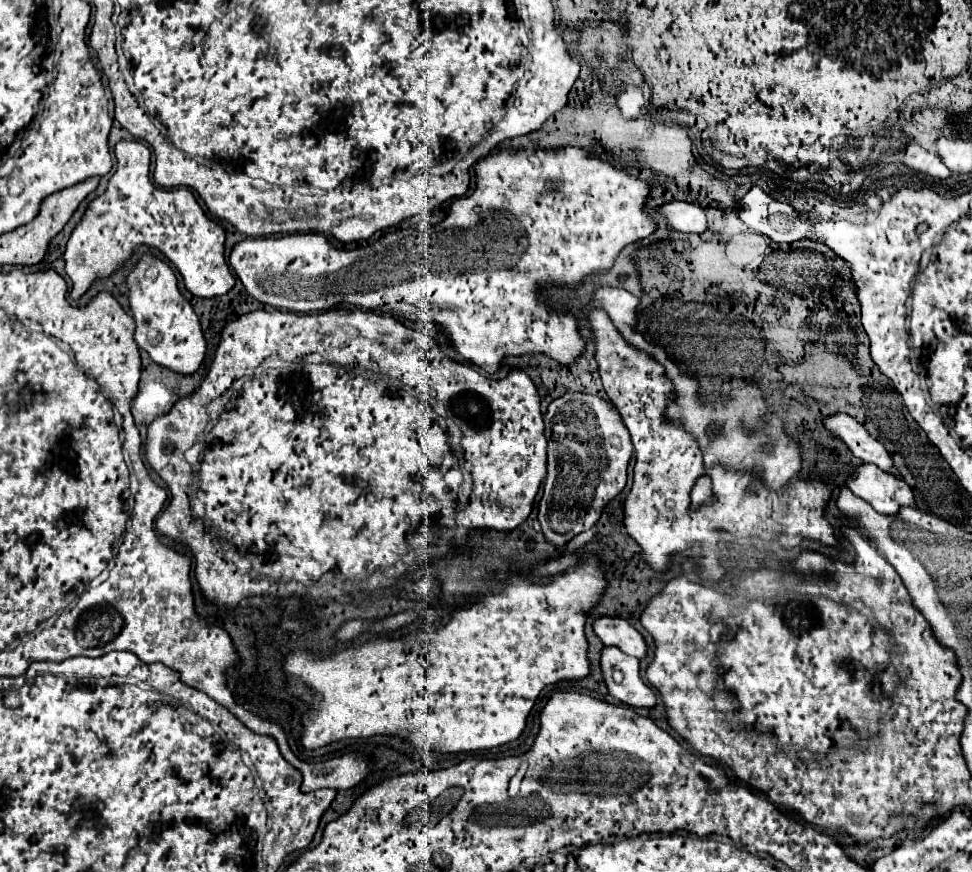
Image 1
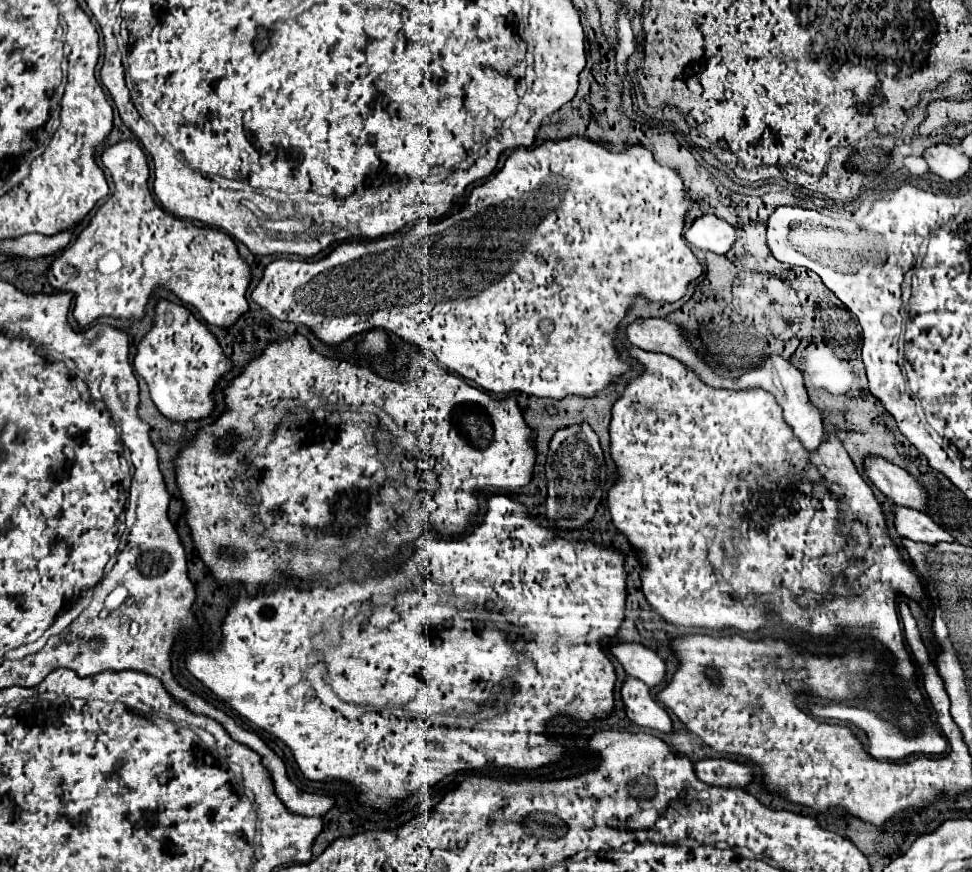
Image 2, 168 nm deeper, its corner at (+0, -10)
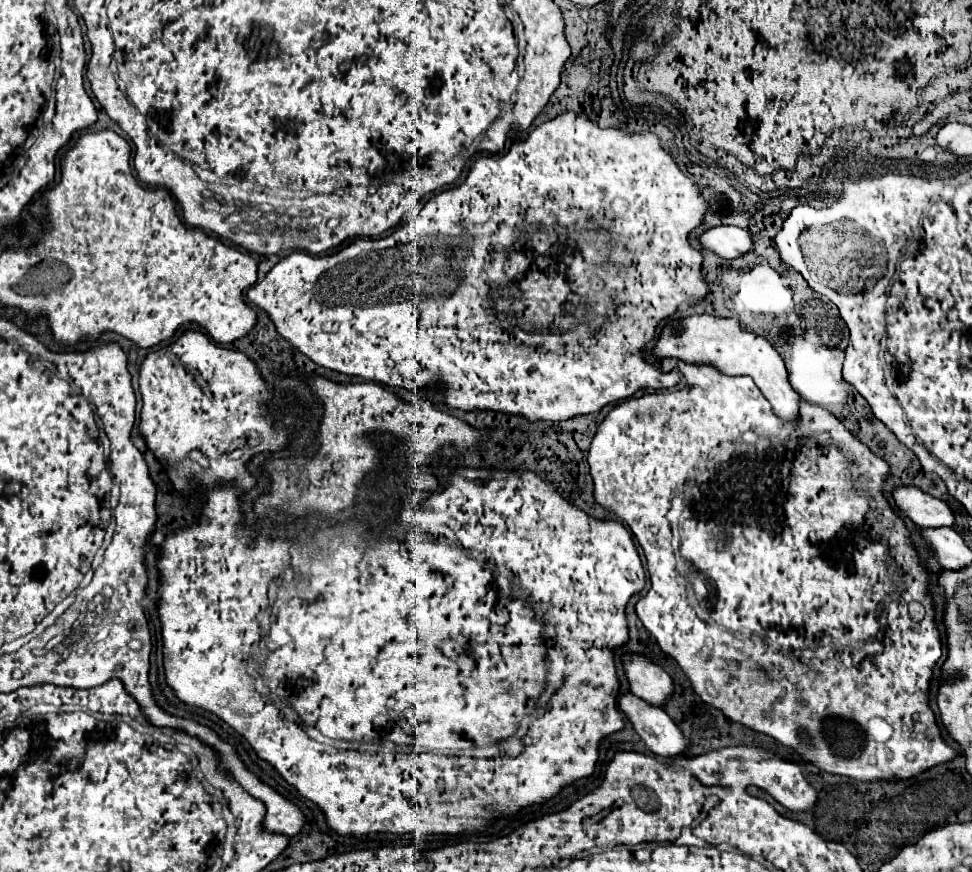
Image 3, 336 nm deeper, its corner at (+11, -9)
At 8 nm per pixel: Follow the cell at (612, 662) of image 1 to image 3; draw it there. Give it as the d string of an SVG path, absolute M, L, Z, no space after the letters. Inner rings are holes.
M624 694L620 698L620 708L644 740L646 748L656 756L678 756L690 748L690 740L662 708L652 706L634 694Z

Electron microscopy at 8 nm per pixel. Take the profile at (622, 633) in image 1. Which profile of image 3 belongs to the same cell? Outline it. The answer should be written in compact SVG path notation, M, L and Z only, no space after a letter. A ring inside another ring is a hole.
M630 654L622 658L622 664L632 694L650 702L652 706L668 704L674 694L674 682L656 662L640 654Z

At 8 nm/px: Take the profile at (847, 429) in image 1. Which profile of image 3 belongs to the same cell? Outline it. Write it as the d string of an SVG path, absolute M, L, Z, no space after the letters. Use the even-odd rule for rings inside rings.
M914 486L896 488L894 502L920 528L942 528L954 524L954 512L944 500L928 496Z

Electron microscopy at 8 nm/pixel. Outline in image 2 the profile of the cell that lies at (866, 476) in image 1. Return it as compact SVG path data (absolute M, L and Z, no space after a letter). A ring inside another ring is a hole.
M891 503L893 515L895 515L895 529L901 537L907 537L911 541L923 541L923 543L939 543L939 541L953 541L949 533L945 533L927 513L917 509L907 509Z

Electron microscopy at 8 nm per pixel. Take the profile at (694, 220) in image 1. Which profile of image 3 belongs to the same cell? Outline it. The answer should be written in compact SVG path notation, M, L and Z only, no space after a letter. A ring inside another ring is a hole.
M718 226L718 228L710 228L702 234L700 238L702 246L712 250L714 254L722 256L722 258L740 258L744 254L748 254L754 246L754 240L750 236L750 232L736 228L736 226Z

